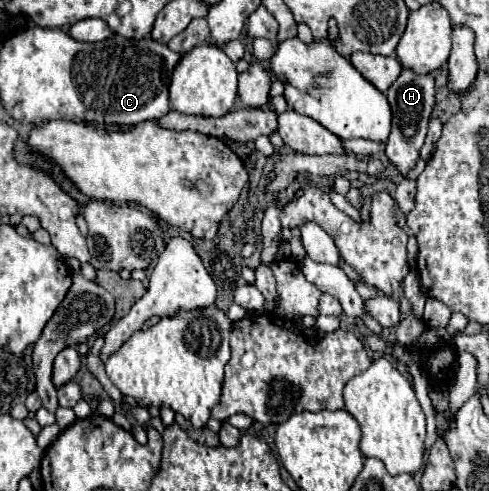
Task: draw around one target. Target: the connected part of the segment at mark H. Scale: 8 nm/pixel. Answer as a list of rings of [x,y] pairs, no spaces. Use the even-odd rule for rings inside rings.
[[[403,69],[401,75],[397,77],[397,81],[389,87],[387,99],[389,99],[391,109],[393,109],[393,129],[391,129],[391,135],[387,139],[385,155],[387,155],[389,163],[397,169],[399,175],[407,175],[417,165],[417,161],[421,157],[419,151],[425,143],[427,123],[429,123],[431,113],[433,113],[433,105],[435,105],[433,75],[417,75],[409,69]]]

